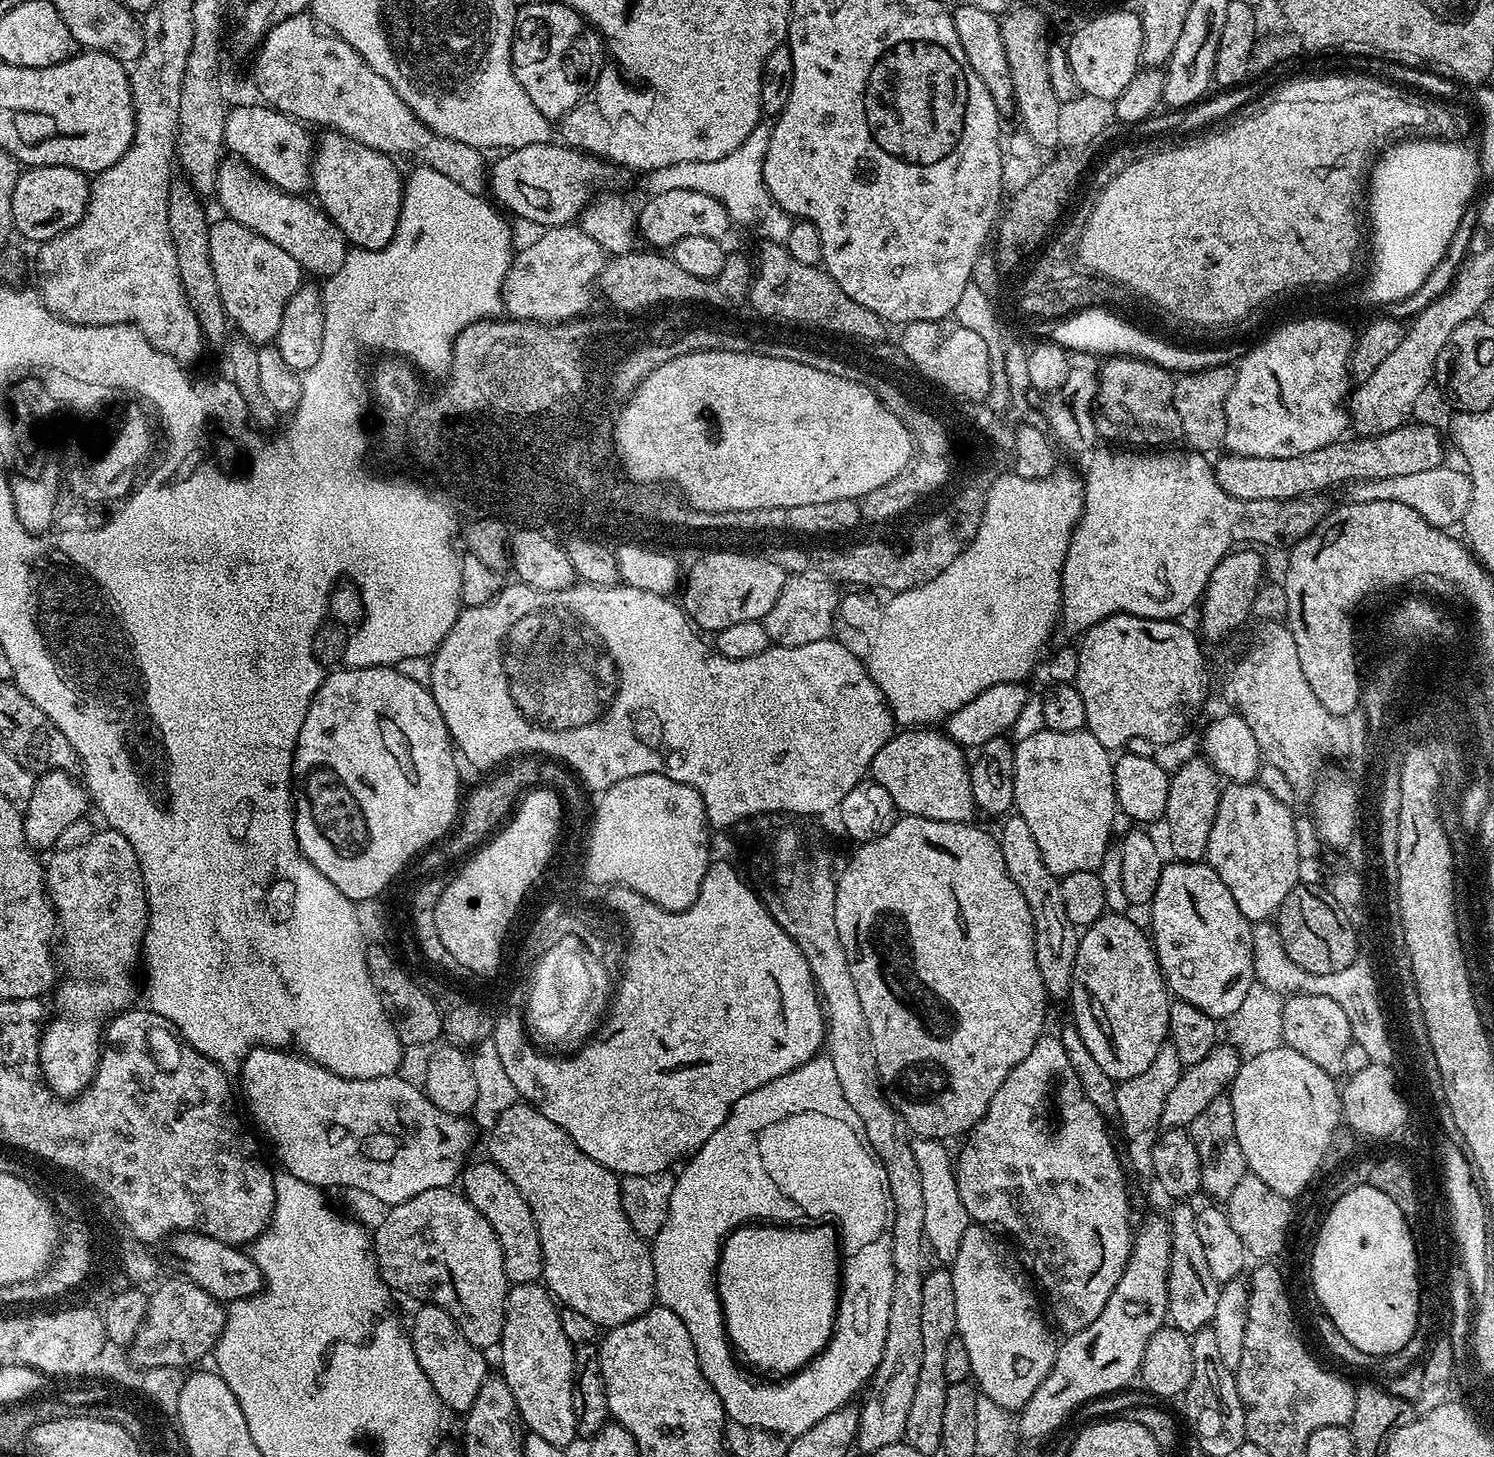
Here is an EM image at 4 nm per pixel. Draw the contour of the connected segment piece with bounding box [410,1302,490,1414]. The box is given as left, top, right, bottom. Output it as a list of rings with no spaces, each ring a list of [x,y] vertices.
[[[431,1302],[421,1303],[419,1307],[416,1317],[412,1320],[412,1328],[410,1324],[410,1335],[418,1366],[422,1366],[426,1378],[430,1378],[430,1386],[434,1386],[434,1394],[438,1394],[445,1409],[453,1408],[454,1411],[460,1412],[459,1414],[467,1413],[474,1398],[478,1398],[482,1382],[490,1374],[490,1368],[484,1361],[485,1353],[475,1348],[464,1337],[449,1312]]]

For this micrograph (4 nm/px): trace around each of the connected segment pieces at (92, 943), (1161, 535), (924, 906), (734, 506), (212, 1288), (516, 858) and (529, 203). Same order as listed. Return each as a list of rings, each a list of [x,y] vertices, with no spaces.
[[[109,831],[107,835],[108,840],[94,838],[82,846],[62,848],[53,851],[51,853],[53,856],[50,857],[49,860],[46,860],[44,870],[44,886],[53,908],[56,909],[56,919],[62,936],[64,932],[64,948],[68,951],[68,960],[70,963],[77,964],[78,967],[84,968],[81,970],[80,977],[78,977],[77,980],[68,980],[65,982],[64,988],[57,987],[55,989],[56,1017],[54,1017],[53,1020],[51,1017],[51,1019],[45,1023],[40,1037],[40,1073],[44,1075],[45,1084],[52,1089],[55,1096],[61,1098],[75,1098],[92,1083],[92,1078],[95,1076],[97,1068],[100,1067],[102,1037],[105,1035],[106,1025],[111,1021],[113,1016],[125,1011],[125,1009],[133,1003],[131,1000],[132,995],[136,992],[136,988],[132,985],[132,963],[135,962],[136,956],[138,960],[138,957],[141,955],[144,936],[148,932],[148,892],[144,889],[144,879],[142,878],[142,870],[138,862],[138,854],[134,854],[134,846],[130,846],[130,842],[121,832]]]
[[[1172,450],[1120,451],[1124,452],[1096,452],[1093,454],[1092,465],[1088,468],[1088,476],[1083,477],[1084,513],[1080,515],[1080,523],[1072,530],[1066,562],[1062,566],[1062,574],[1060,575],[1062,624],[1065,624],[1070,631],[1077,632],[1077,634],[1087,632],[1098,622],[1102,622],[1107,616],[1112,616],[1116,612],[1125,612],[1131,616],[1154,618],[1155,620],[1176,620],[1187,608],[1195,609],[1200,604],[1214,568],[1218,566],[1225,555],[1233,551],[1236,544],[1234,543],[1235,540],[1253,540],[1254,543],[1252,544],[1256,546],[1260,546],[1258,544],[1285,544],[1285,546],[1291,546],[1297,540],[1301,540],[1303,536],[1312,532],[1330,511],[1328,496],[1324,494],[1302,496],[1298,500],[1239,500],[1234,498],[1230,494],[1226,494],[1222,490],[1222,486],[1218,486],[1213,461],[1202,452],[1195,450],[1183,450],[1184,452],[1168,452]]]
[[[901,815],[896,825],[882,834],[882,838],[861,843],[857,847],[860,849],[853,854],[844,873],[839,873],[836,882],[834,922],[838,922],[838,938],[842,942],[842,950],[846,952],[846,962],[850,962],[850,978],[854,978],[854,987],[858,989],[862,1014],[866,1014],[866,1026],[870,1026],[872,1049],[876,1055],[876,1075],[892,1105],[892,1111],[902,1121],[903,1127],[905,1124],[921,1141],[948,1142],[951,1136],[963,1137],[971,1132],[986,1114],[998,1086],[1002,1086],[1010,1070],[1014,1070],[1014,1066],[1018,1066],[1018,1062],[1022,1062],[1022,1058],[1034,1050],[1045,1031],[1044,1011],[1048,1008],[1050,997],[1044,991],[1042,974],[1038,974],[1036,965],[1036,931],[1030,906],[1006,870],[999,839],[974,825],[972,822],[959,824]]]
[[[709,347],[707,351],[684,353],[681,356],[672,358],[670,361],[663,362],[657,369],[641,380],[636,388],[630,392],[630,395],[623,401],[624,420],[620,420],[620,429],[618,430],[618,442],[620,448],[624,448],[626,453],[624,460],[624,471],[629,481],[637,483],[659,481],[672,483],[680,488],[681,493],[686,497],[687,503],[691,505],[697,512],[749,512],[750,510],[758,510],[759,508],[793,508],[794,506],[810,506],[814,502],[834,502],[835,500],[855,500],[859,501],[870,491],[890,482],[892,478],[899,472],[905,471],[911,464],[914,457],[914,441],[912,435],[908,433],[908,428],[904,421],[895,416],[891,410],[879,400],[879,398],[867,388],[863,382],[855,380],[847,380],[846,378],[838,378],[834,374],[822,374],[822,370],[814,370],[810,366],[806,366],[802,362],[794,362],[793,360],[783,360],[782,358],[774,358],[773,356],[765,356],[759,351],[751,352],[728,352],[722,347]]]
[[[177,1232],[167,1241],[172,1256],[180,1260],[181,1273],[193,1280],[206,1294],[221,1302],[245,1300],[247,1296],[257,1295],[263,1289],[264,1276],[247,1251],[235,1244],[223,1244],[218,1238],[210,1238],[201,1232]]]
[[[536,787],[524,793],[510,819],[489,839],[480,845],[459,865],[460,873],[445,883],[444,892],[438,898],[434,910],[434,922],[438,926],[438,938],[442,938],[456,957],[474,969],[487,970],[496,964],[498,954],[506,949],[500,944],[508,919],[517,919],[520,903],[532,888],[532,883],[544,872],[552,860],[556,839],[560,836],[561,797],[550,787]]]
[[[560,142],[522,146],[501,156],[504,157],[490,168],[490,192],[496,195],[495,203],[541,226],[571,225],[589,203],[588,188],[599,182],[605,167],[597,157]]]

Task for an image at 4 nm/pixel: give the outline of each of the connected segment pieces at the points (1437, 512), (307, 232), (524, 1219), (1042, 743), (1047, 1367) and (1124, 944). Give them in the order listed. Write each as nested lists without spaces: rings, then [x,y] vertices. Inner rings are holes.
[[[1441,466],[1401,477],[1356,479],[1345,485],[1344,492],[1348,494],[1347,499],[1355,504],[1372,501],[1402,502],[1403,505],[1418,510],[1420,516],[1431,525],[1448,530],[1452,524],[1457,525],[1463,519],[1472,496],[1471,477],[1463,469],[1460,471],[1448,467]]]
[[[239,158],[221,159],[216,170],[214,196],[220,199],[227,219],[254,230],[262,238],[274,242],[274,246],[282,246],[282,250],[286,250],[305,273],[313,272],[319,278],[333,276],[348,256],[348,241],[323,208],[311,199],[303,200],[303,195],[283,192]]]
[[[485,1162],[485,1164],[469,1163],[462,1172],[462,1184],[464,1180],[463,1195],[468,1197],[468,1201],[490,1222],[498,1242],[502,1246],[504,1255],[504,1269],[512,1284],[534,1284],[543,1277],[544,1255],[542,1254],[542,1242],[538,1234],[538,1226],[526,1198],[506,1178],[497,1164]]]
[[[1044,728],[1041,732],[1034,732],[1030,737],[1021,739],[1014,749],[1016,760],[1016,765],[1013,767],[1014,808],[1019,816],[1024,819],[1026,826],[1030,826],[1030,831],[1034,833],[1034,842],[1038,842],[1038,850],[1042,850],[1042,858],[1046,862],[1046,866],[1057,878],[1066,874],[1074,874],[1078,870],[1097,871],[1102,862],[1102,854],[1106,854],[1109,843],[1113,839],[1112,823],[1118,811],[1114,774],[1112,773],[1113,753],[1109,749],[1104,748],[1102,742],[1098,742],[1098,738],[1094,738],[1094,734],[1090,734],[1086,730],[1079,732],[1055,732],[1049,728]]]
[[[969,1223],[966,1234],[962,1234],[962,1242],[954,1253],[953,1260],[956,1261],[950,1264],[950,1271],[956,1295],[956,1331],[970,1354],[972,1376],[979,1391],[1005,1410],[1019,1410],[1026,1402],[1030,1402],[1034,1390],[1038,1390],[1046,1374],[1050,1374],[1058,1340],[1052,1337],[1053,1329],[1049,1321],[1040,1317],[1031,1286],[1024,1281],[1024,1276],[1016,1269],[1015,1262],[1004,1257],[1004,1248],[992,1237],[992,1232],[991,1227]]]
[[[1105,914],[1098,918],[1080,936],[1078,954],[1074,962],[1073,981],[1079,986],[1070,993],[1072,1016],[1076,1019],[1076,1032],[1084,1043],[1092,1060],[1112,1079],[1112,1082],[1129,1080],[1146,1070],[1158,1050],[1168,1040],[1168,1006],[1170,993],[1160,973],[1160,964],[1156,960],[1156,950],[1149,933],[1144,932],[1131,920],[1128,914]],[[1092,1016],[1104,1032],[1092,1032]]]

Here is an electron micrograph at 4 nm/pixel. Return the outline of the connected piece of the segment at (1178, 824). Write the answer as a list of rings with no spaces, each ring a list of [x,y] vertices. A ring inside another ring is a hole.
[[[1208,759],[1188,760],[1177,772],[1171,773],[1168,782],[1168,797],[1163,819],[1168,820],[1168,844],[1172,847],[1176,860],[1190,860],[1200,862],[1208,855],[1210,830],[1214,826],[1214,818],[1218,814],[1218,802],[1222,791],[1222,777]]]

